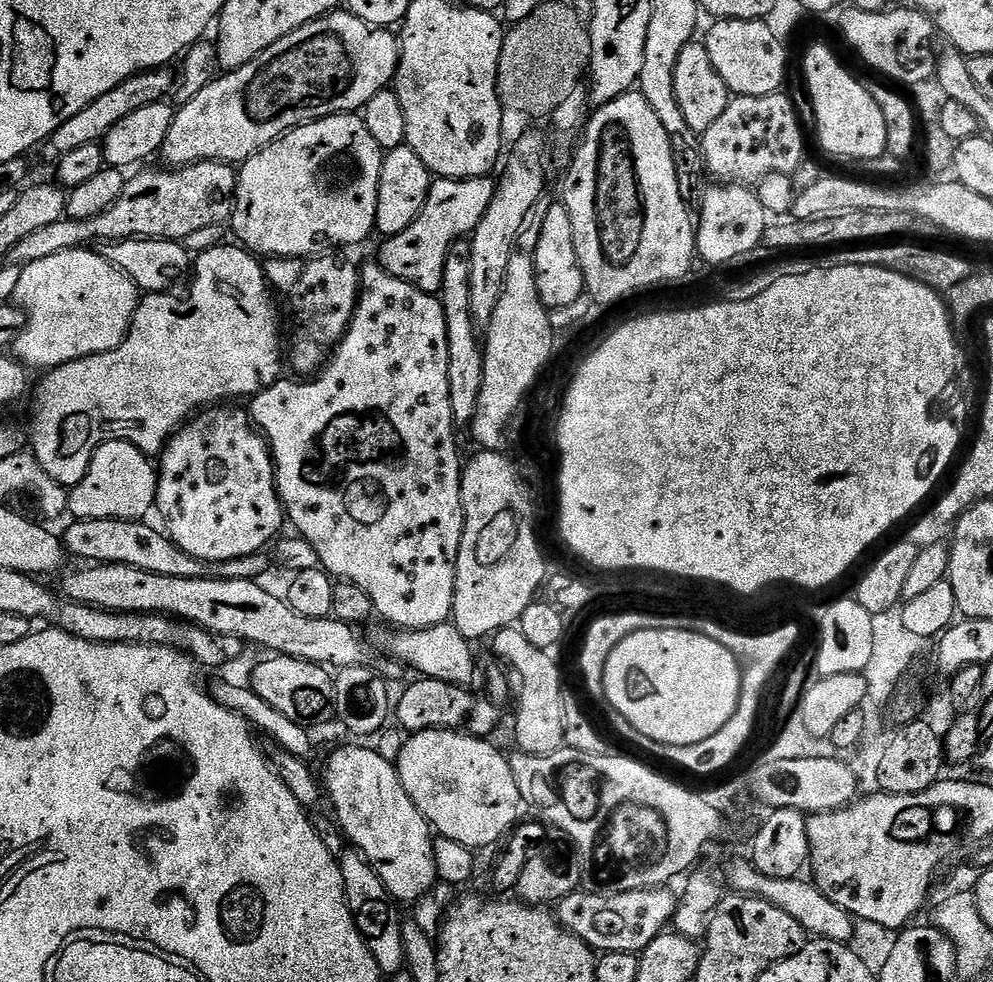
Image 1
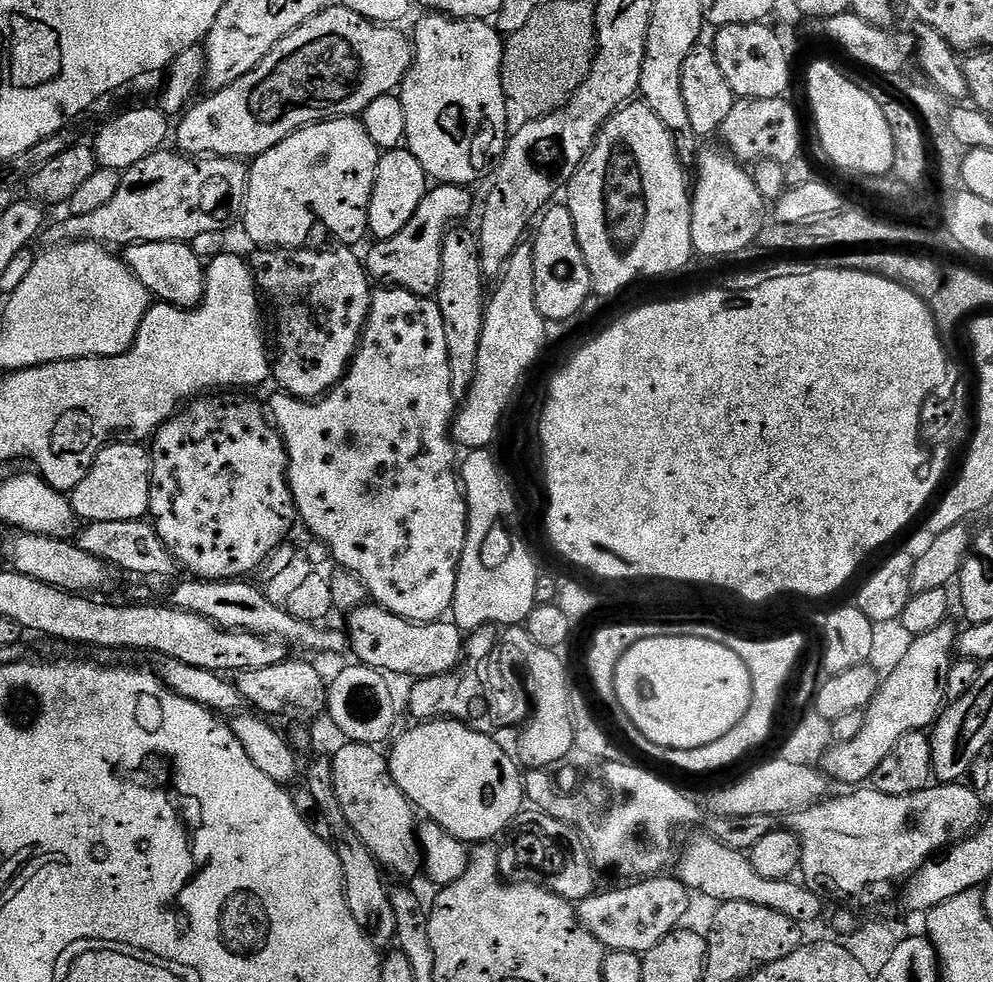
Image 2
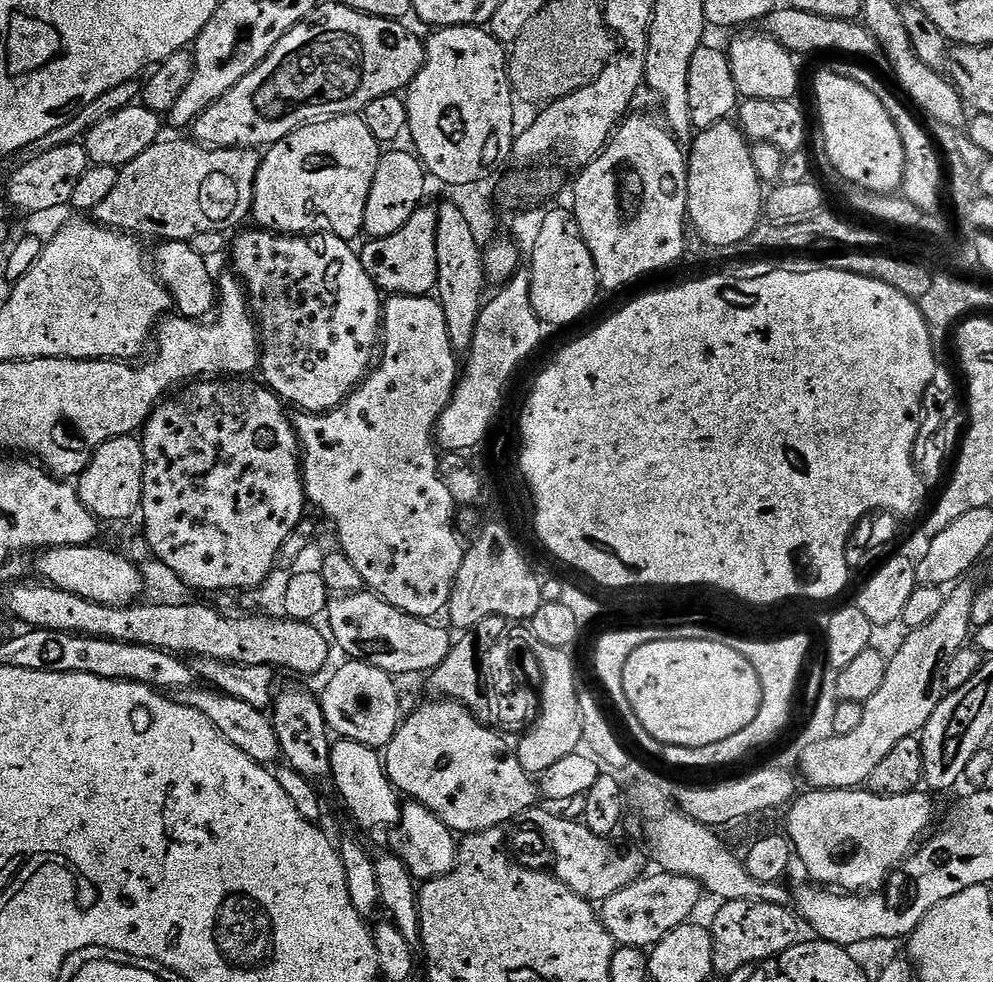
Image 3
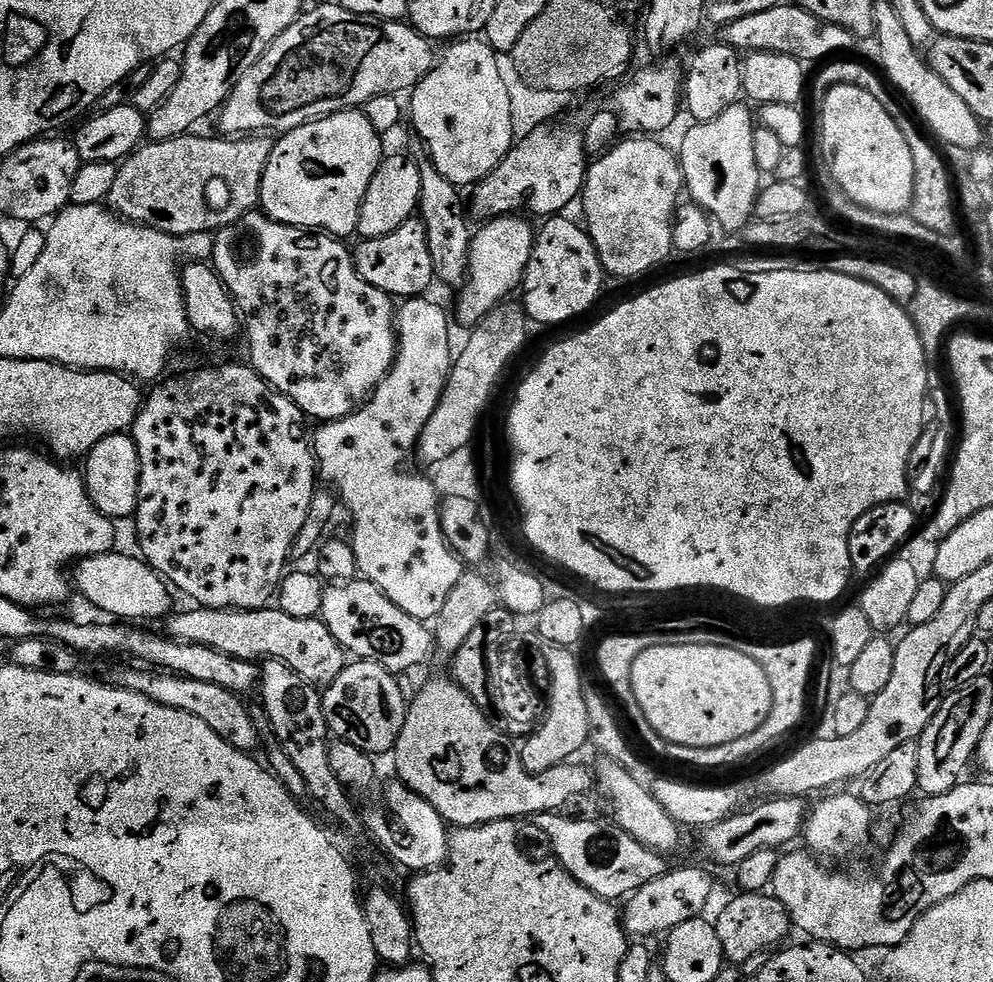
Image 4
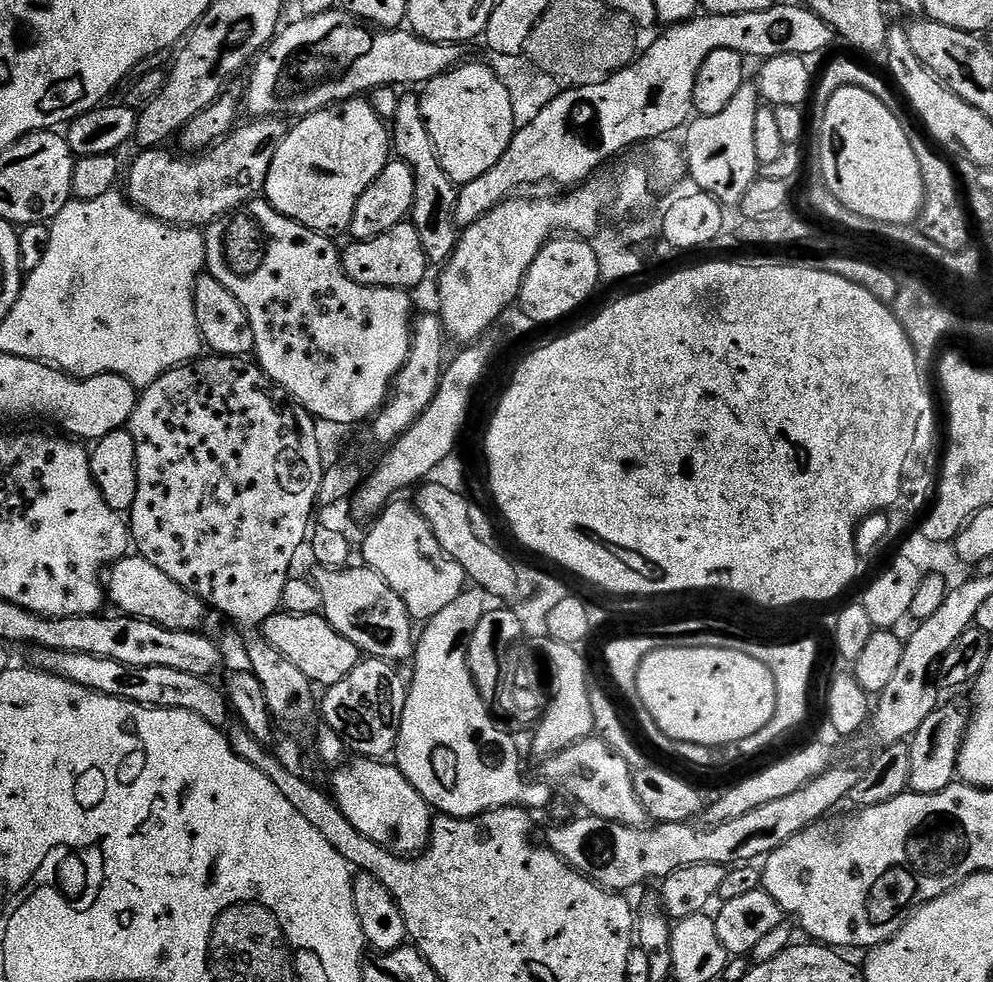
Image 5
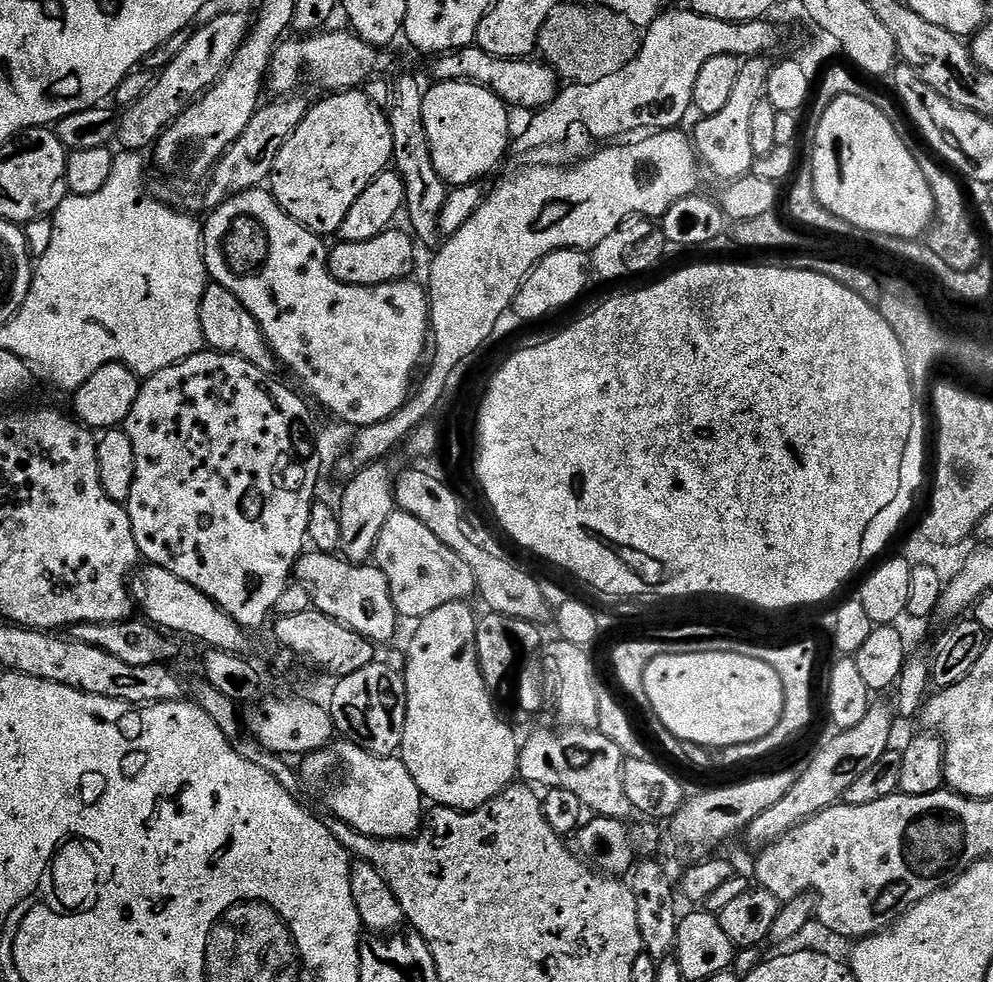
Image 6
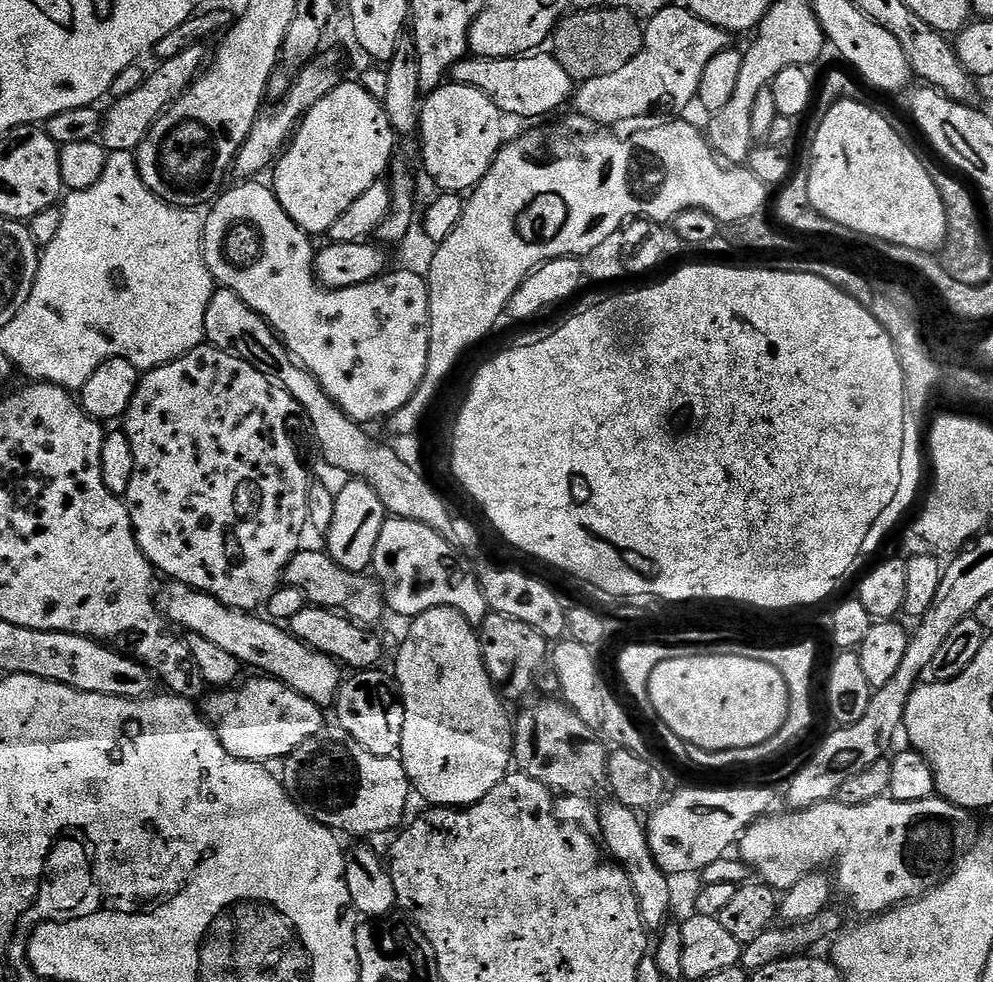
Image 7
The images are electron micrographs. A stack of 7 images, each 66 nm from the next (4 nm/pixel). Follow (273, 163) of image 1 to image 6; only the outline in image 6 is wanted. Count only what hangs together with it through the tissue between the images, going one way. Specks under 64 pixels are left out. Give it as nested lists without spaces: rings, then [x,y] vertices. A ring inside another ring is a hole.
[[[349,90],[347,92],[338,92],[335,94],[325,95],[324,100],[320,100],[309,107],[308,112],[304,116],[304,121],[298,126],[298,130],[294,130],[294,134],[290,134],[290,138],[282,146],[282,150],[278,150],[278,158],[274,158],[274,166],[272,167],[272,175],[270,177],[270,191],[272,197],[278,202],[278,206],[282,206],[282,210],[286,210],[286,214],[290,214],[290,218],[294,218],[304,228],[309,230],[321,238],[328,238],[328,235],[339,233],[343,220],[350,210],[350,206],[354,206],[354,202],[358,202],[358,194],[362,194],[362,190],[366,190],[366,186],[370,186],[376,181],[376,175],[385,171],[392,164],[392,151],[394,150],[394,138],[390,138],[390,126],[388,125],[388,117],[378,106],[374,106],[374,102],[370,102],[370,98],[366,98],[363,90]]]

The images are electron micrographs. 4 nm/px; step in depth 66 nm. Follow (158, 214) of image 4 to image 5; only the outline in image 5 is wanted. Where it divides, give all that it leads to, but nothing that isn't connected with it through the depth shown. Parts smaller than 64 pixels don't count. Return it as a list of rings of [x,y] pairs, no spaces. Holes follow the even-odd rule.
[[[256,118],[243,128],[243,126],[237,127],[235,131],[224,137],[223,140],[219,141],[215,146],[207,149],[203,154],[179,154],[180,156],[175,156],[172,152],[164,152],[163,147],[159,148],[149,148],[147,150],[141,151],[140,157],[132,164],[132,169],[127,169],[126,180],[128,176],[128,188],[126,187],[126,195],[129,200],[132,201],[136,207],[141,208],[142,211],[147,214],[147,216],[153,216],[155,220],[161,220],[167,224],[174,224],[177,226],[207,226],[213,224],[215,220],[221,220],[223,216],[231,216],[237,208],[244,207],[249,200],[255,200],[257,197],[263,193],[264,183],[266,182],[266,174],[270,170],[270,162],[274,162],[274,154],[278,154],[278,146],[282,146],[284,141],[284,136],[288,132],[289,125],[285,123],[283,119],[280,118]]]

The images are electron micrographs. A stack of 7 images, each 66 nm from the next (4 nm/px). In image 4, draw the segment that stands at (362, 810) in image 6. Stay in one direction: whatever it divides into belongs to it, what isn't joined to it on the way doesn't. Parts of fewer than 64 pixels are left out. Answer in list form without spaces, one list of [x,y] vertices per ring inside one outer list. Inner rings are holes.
[[[395,782],[384,792],[384,804],[392,815],[392,824],[384,816],[367,817],[366,825],[369,833],[385,848],[387,855],[397,865],[409,868],[409,873],[430,872],[441,867],[448,858],[449,825],[426,802],[426,798],[418,795],[413,788],[407,788],[402,782]]]

